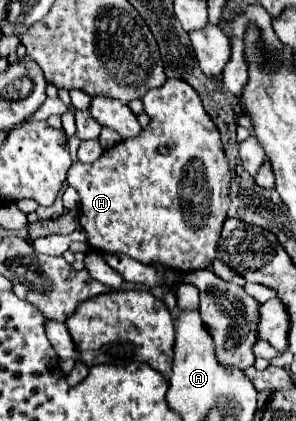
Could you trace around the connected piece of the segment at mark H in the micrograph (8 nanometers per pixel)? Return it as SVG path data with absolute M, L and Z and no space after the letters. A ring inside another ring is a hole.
M168 79L160 89L150 89L142 103L146 105L150 123L140 131L140 137L120 141L94 163L76 161L70 167L68 185L80 195L80 225L94 251L124 253L140 263L158 263L178 273L208 269L216 259L216 245L230 205L228 187L232 175L220 133L204 111L198 93L186 81ZM160 145L170 145L170 153L158 155Z

